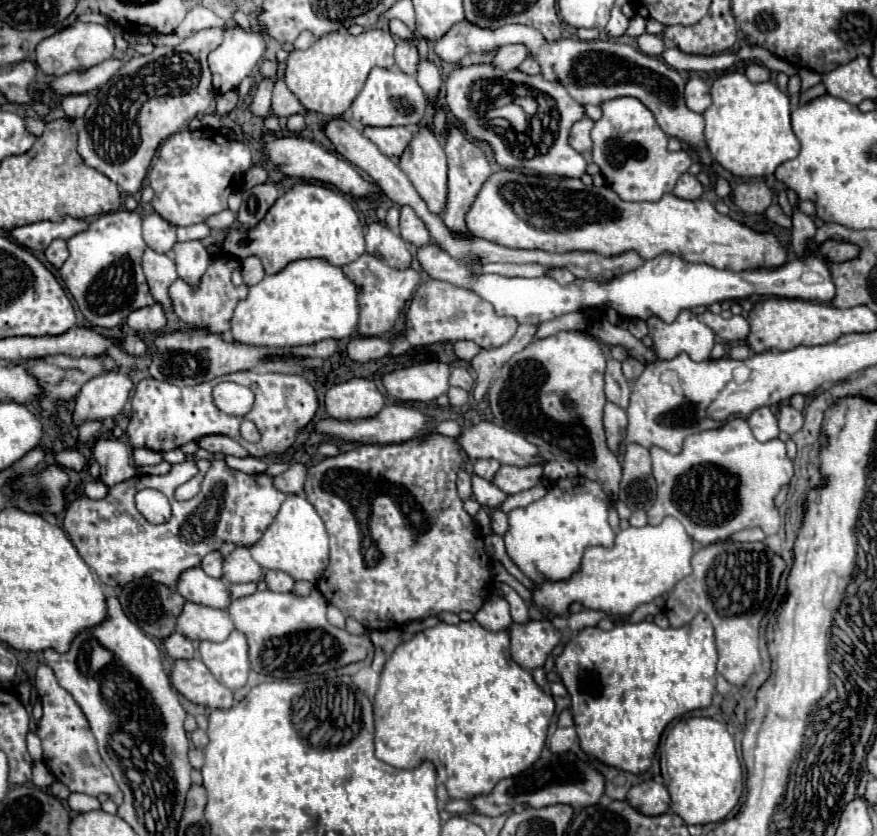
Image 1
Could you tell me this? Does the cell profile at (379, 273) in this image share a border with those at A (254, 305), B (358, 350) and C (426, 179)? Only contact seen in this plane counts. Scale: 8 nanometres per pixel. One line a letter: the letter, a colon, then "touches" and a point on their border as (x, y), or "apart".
A: touches (356, 297)
B: touches (370, 336)
C: apart

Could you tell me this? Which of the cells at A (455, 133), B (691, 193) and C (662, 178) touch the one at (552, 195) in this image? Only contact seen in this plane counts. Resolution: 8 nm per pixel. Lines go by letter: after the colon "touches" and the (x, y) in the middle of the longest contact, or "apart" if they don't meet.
A: touches (473, 200)
B: touches (683, 198)
C: touches (635, 200)

